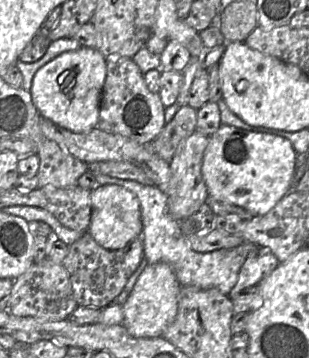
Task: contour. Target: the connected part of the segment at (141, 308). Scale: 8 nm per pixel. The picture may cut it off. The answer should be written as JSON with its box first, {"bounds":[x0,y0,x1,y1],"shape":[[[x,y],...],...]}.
{"bounds":[121,264,181,338],"shape":[[[148,264],[122,305],[124,318],[121,324],[136,338],[161,337],[177,315],[180,290],[181,285],[176,274],[168,264]]]}

